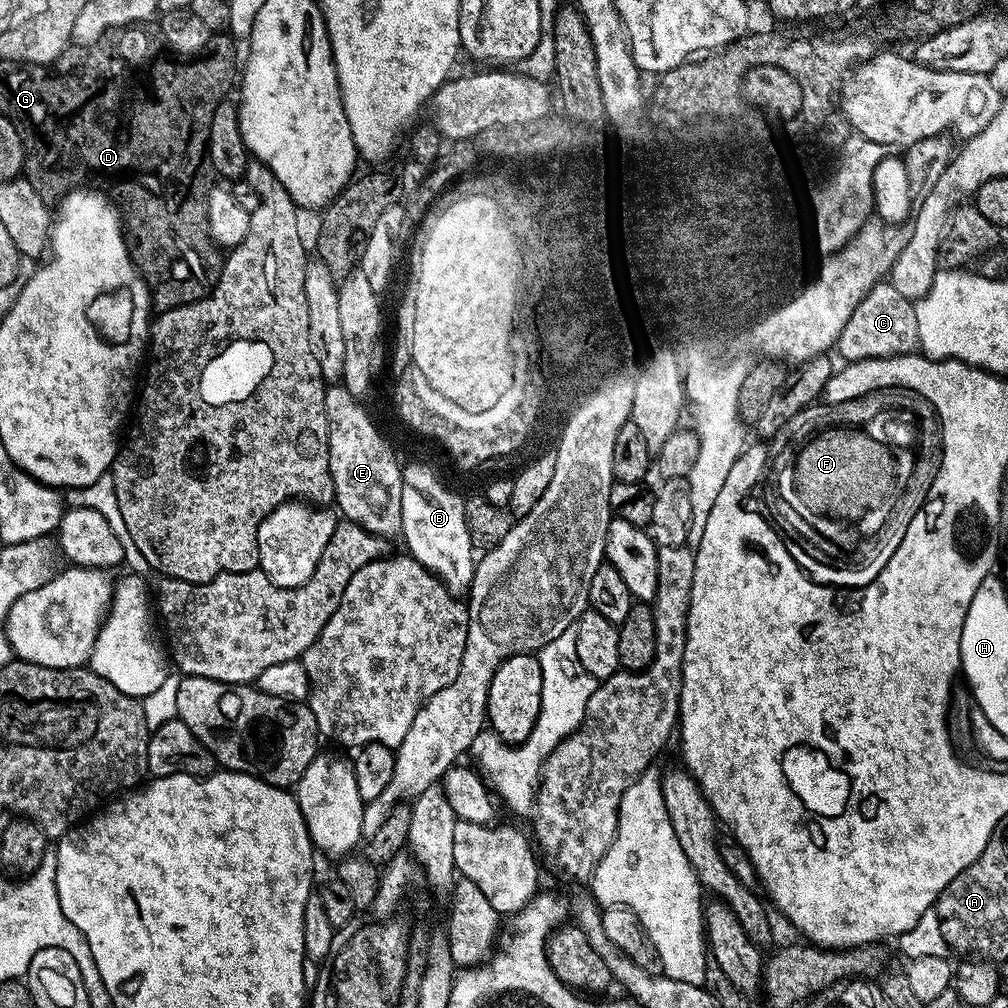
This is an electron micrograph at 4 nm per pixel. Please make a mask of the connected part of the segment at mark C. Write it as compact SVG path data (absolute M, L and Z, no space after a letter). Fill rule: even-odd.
M890 282L875 284L858 302L850 320L842 326L836 340L835 351L840 352L841 361L890 358L915 353L918 348L918 322L913 301L906 299Z

